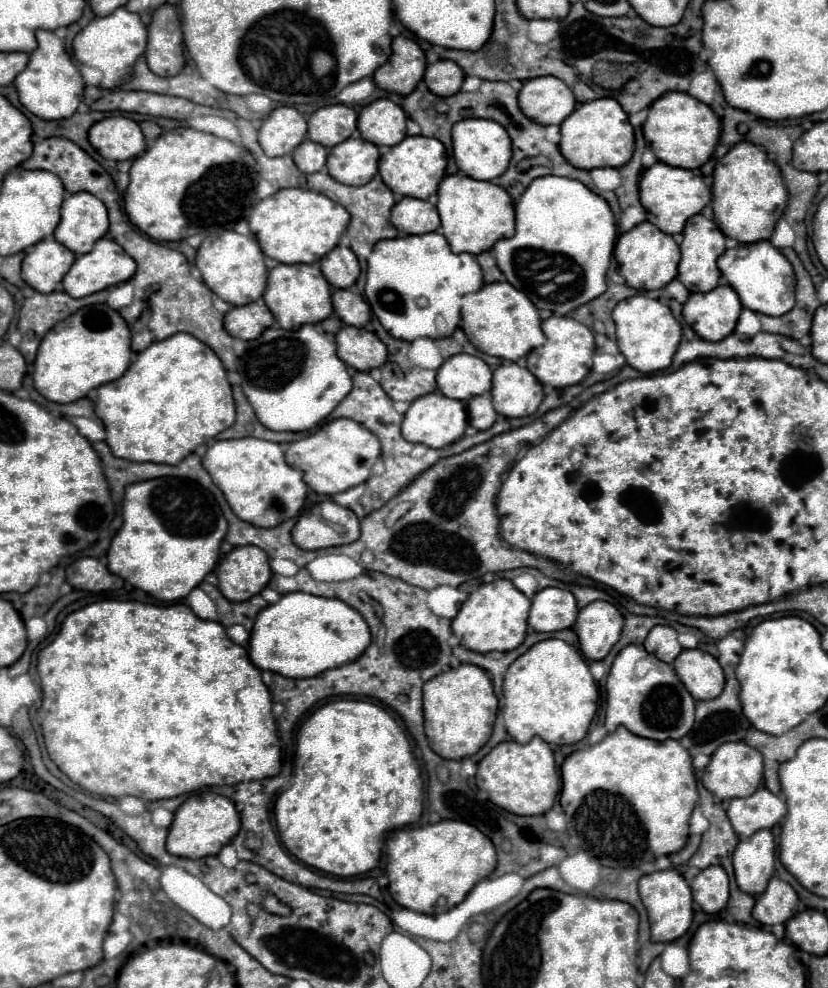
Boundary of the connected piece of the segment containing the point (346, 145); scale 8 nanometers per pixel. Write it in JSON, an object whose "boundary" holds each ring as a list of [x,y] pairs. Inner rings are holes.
{"boundary":[[[349,137],[341,145],[335,145],[327,157],[329,175],[343,185],[365,185],[377,173],[379,151],[373,143]]]}

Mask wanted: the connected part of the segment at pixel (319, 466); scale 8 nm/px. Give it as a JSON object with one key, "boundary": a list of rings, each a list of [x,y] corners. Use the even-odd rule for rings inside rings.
{"boundary":[[[333,419],[323,423],[315,433],[307,435],[305,439],[289,443],[285,451],[285,461],[293,469],[301,469],[305,473],[305,483],[321,495],[335,495],[359,483],[365,483],[371,467],[381,455],[381,445],[369,429],[353,419]]]}

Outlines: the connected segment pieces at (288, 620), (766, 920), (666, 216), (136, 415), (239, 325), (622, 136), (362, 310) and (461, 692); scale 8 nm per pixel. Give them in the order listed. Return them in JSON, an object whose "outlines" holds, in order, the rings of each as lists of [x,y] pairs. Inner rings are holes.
{"outlines":[[[[285,593],[277,603],[267,605],[257,615],[249,641],[249,657],[263,671],[273,671],[283,677],[301,679],[301,677],[315,677],[325,669],[335,669],[337,665],[355,661],[369,647],[369,641],[371,641],[371,633],[365,619],[347,603],[309,593]]],[[[771,877],[765,893],[761,893],[755,901],[753,917],[765,927],[785,923],[797,913],[797,903],[799,897],[793,887],[777,877]]],[[[657,161],[653,167],[645,169],[639,183],[639,199],[647,211],[647,221],[657,225],[663,233],[681,233],[685,221],[697,213],[711,201],[711,191],[701,175],[695,175],[689,169],[677,169]]],[[[175,333],[163,341],[149,345],[137,355],[137,359],[117,381],[111,381],[97,389],[95,415],[105,425],[105,441],[115,457],[125,457],[127,461],[177,465],[189,453],[193,453],[197,445],[203,445],[207,439],[213,439],[217,433],[235,423],[235,403],[231,385],[227,381],[227,371],[219,357],[193,335]]],[[[261,301],[233,307],[229,313],[225,313],[225,331],[243,341],[257,339],[271,325],[273,325],[273,315]]],[[[603,97],[595,101],[581,103],[563,123],[561,123],[561,143],[559,149],[563,157],[577,169],[597,169],[597,167],[623,167],[633,155],[635,139],[633,127],[627,113],[613,97]]],[[[335,289],[333,291],[333,309],[335,315],[353,327],[363,327],[371,319],[371,309],[367,301],[349,289]]],[[[461,663],[459,667],[435,675],[423,685],[423,711],[425,735],[437,755],[443,759],[463,759],[475,755],[489,741],[497,717],[493,683],[489,681],[485,669]]]]}

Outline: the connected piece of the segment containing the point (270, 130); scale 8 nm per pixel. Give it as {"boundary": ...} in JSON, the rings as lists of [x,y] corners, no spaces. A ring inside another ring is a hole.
{"boundary":[[[293,107],[273,109],[259,129],[259,145],[267,157],[289,155],[307,135],[307,119]]]}

